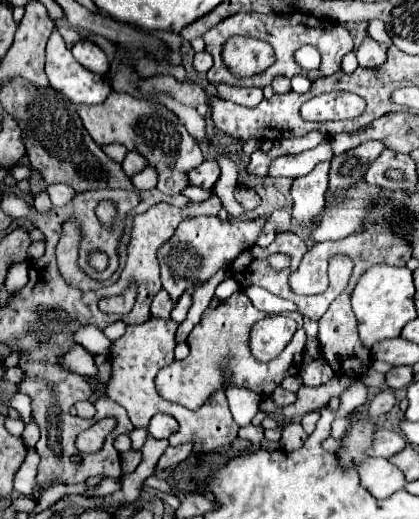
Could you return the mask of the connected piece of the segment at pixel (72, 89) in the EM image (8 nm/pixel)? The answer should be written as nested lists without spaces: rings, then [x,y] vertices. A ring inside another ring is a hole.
[[[54,29],[46,45],[46,67],[50,87],[68,97],[76,105],[102,103],[112,91],[108,79],[84,69],[64,45],[60,33]]]

